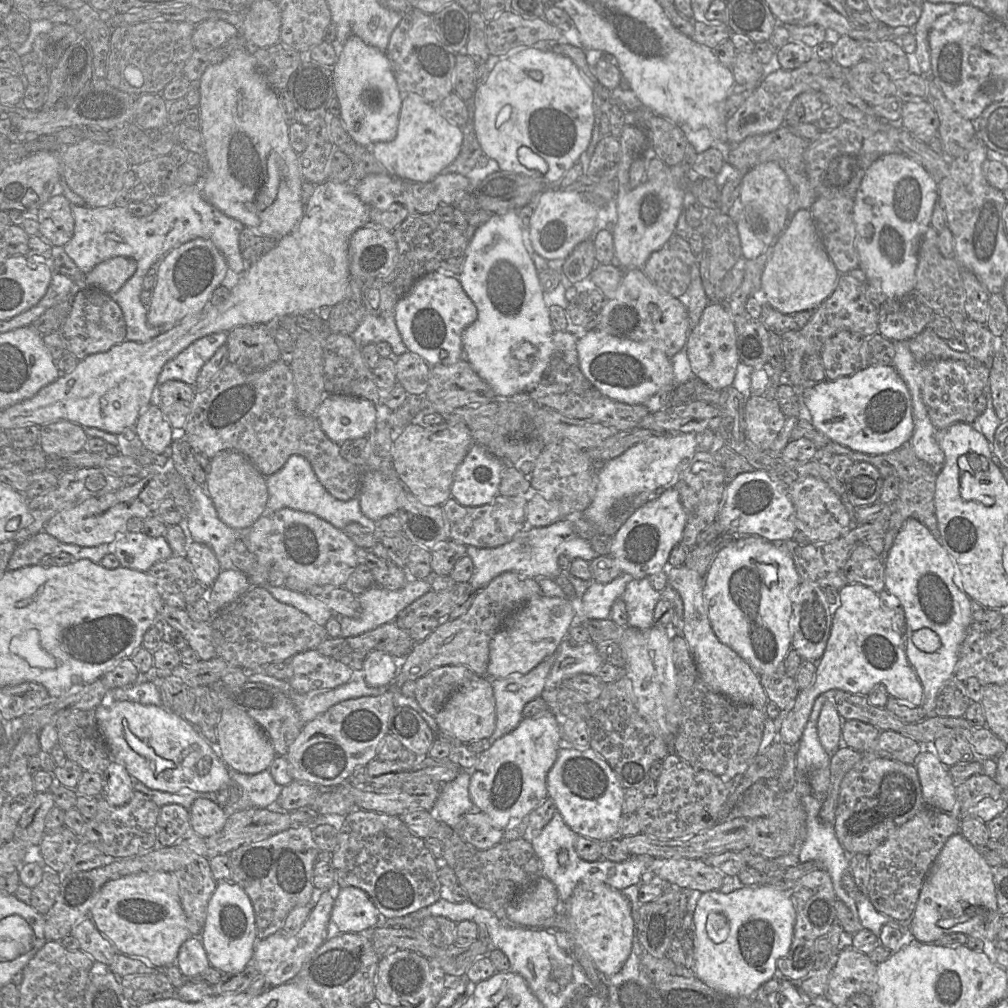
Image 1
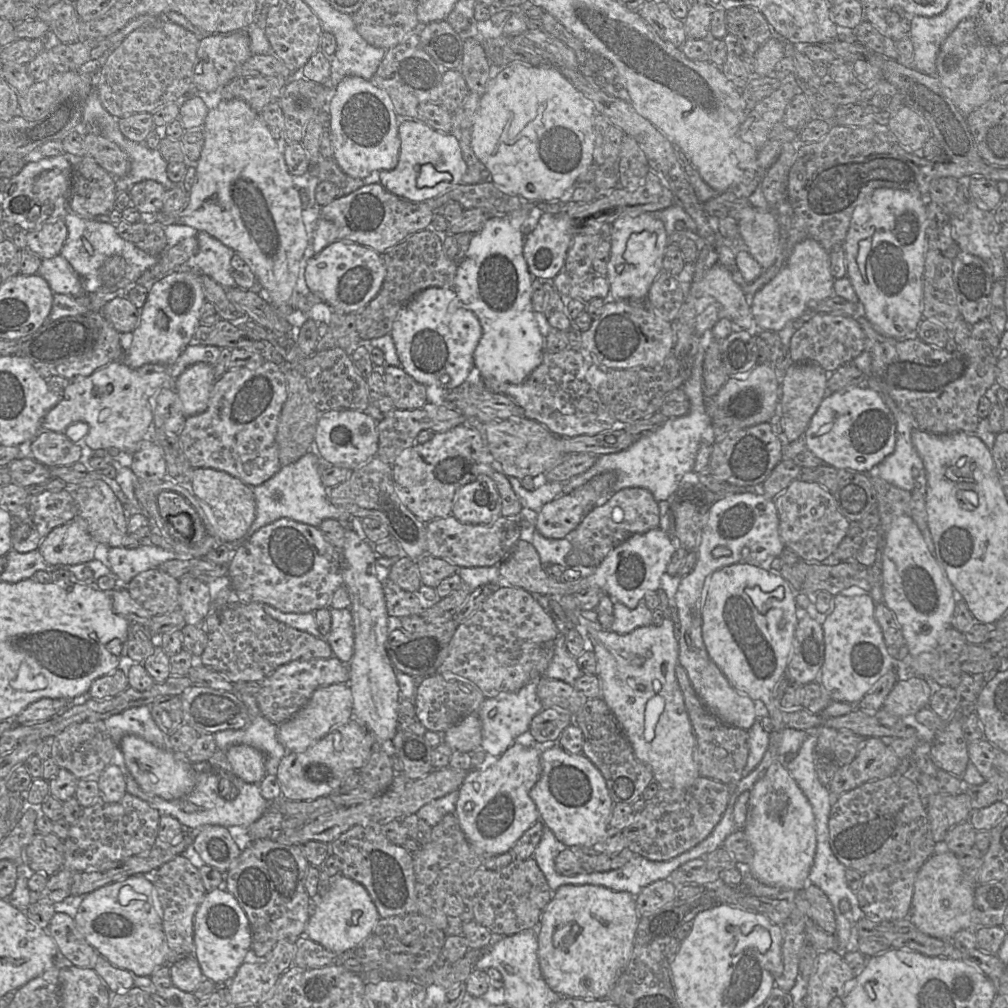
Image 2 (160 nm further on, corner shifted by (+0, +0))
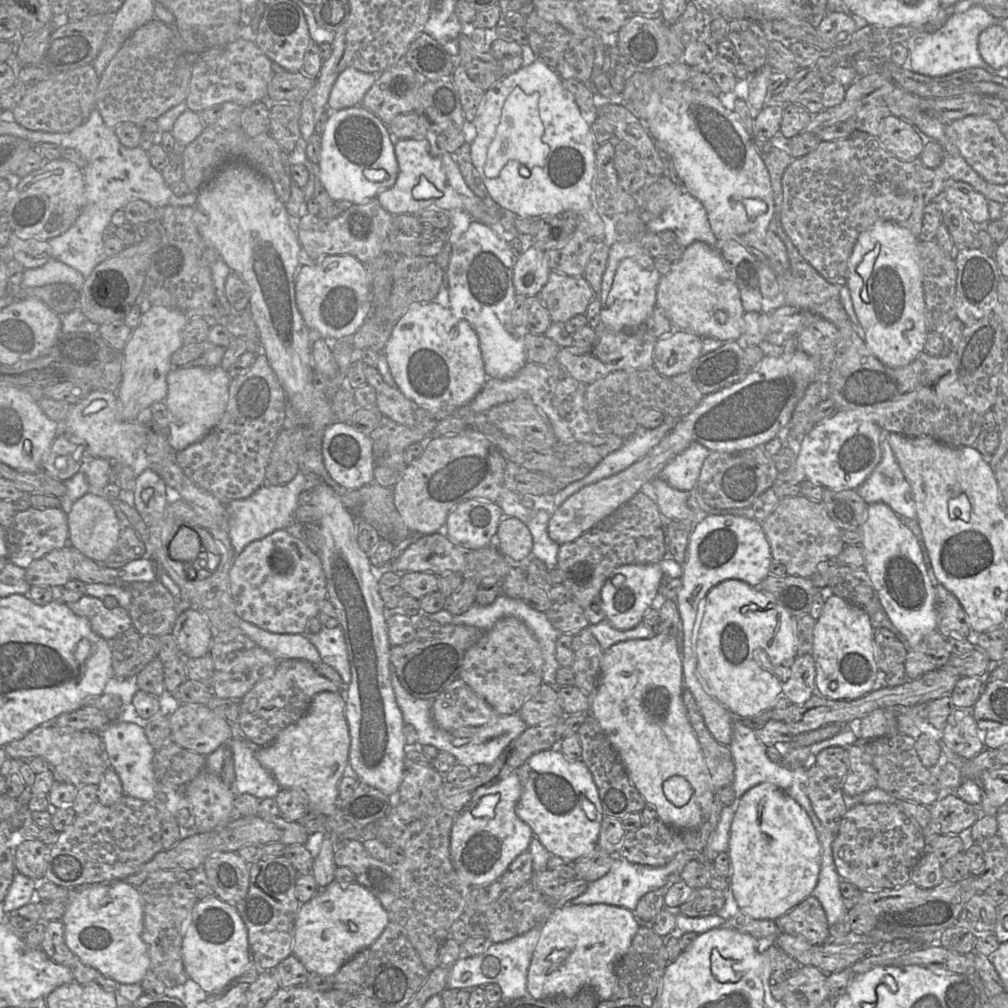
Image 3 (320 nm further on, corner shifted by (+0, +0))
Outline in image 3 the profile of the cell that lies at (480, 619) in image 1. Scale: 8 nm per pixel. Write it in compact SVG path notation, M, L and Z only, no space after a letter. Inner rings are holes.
M507 617L499 620L471 646L464 655L461 677L500 715L518 713L524 703L543 683L544 658L541 646L520 620Z

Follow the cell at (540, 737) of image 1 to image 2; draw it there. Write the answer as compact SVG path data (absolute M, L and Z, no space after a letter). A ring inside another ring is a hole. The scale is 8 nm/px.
M515 742L490 767L469 771L458 789L454 814L468 841L485 855L509 852L523 833L540 820L530 791L541 775L541 749Z

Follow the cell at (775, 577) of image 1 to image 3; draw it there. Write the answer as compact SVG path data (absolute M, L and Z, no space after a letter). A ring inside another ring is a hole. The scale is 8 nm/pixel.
M737 579L725 580L706 596L695 651L701 677L710 687L711 694L727 708L733 721L755 717L772 709L789 678L790 668L797 657L795 618L776 605L772 594Z

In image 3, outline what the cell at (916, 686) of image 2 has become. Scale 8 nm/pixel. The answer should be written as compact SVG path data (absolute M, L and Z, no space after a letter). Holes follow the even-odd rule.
M926 704L912 707L893 708L897 714L897 730L913 739L927 734L935 740L941 740L941 731L934 728L925 718Z

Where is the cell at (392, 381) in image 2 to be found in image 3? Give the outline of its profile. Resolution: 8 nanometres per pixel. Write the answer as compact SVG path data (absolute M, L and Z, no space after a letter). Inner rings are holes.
M364 366L364 373L366 383L375 390L376 406L382 415L398 424L415 426L415 411L418 406L396 386L388 385L375 366Z

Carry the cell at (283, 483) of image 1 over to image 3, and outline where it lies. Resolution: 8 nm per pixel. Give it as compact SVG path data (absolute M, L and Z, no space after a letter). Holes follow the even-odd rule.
M299 470L287 484L281 486L262 485L251 496L230 501L226 504L228 532L236 555L255 540L260 540L276 530L287 528L295 519L298 497L304 490L306 475Z

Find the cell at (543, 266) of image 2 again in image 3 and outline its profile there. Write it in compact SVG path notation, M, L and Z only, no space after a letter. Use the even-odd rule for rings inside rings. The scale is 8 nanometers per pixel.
M532 245L514 263L513 285L516 295L527 298L539 296L550 272L547 251Z

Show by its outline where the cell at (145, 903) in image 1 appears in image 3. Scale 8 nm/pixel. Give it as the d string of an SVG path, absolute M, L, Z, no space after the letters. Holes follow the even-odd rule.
M124 880L66 888L50 881L38 889L41 901L67 898L62 916L67 947L79 960L118 984L141 983L150 968L150 957L142 938L144 912L138 887Z

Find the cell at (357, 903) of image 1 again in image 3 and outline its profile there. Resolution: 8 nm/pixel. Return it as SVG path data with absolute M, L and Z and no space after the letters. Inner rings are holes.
M334 880L325 888L319 888L313 898L300 905L293 937L292 954L311 974L331 976L356 954L371 946L383 933L388 920L388 912L379 900L360 883Z

